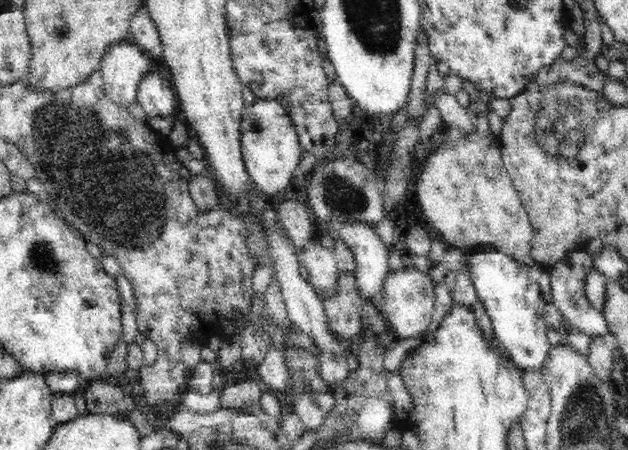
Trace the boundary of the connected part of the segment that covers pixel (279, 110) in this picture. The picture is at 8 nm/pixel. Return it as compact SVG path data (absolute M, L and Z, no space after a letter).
M259 101L243 109L241 121L241 150L249 179L255 183L257 189L273 195L283 191L292 183L298 171L300 155L300 141L296 128L293 126L287 111L281 103L275 101Z

